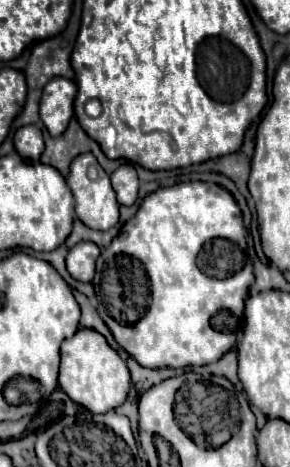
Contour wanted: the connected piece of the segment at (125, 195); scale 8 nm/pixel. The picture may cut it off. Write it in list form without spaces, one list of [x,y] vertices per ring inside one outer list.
[[[125,163],[115,169],[111,175],[111,185],[117,193],[119,205],[133,205],[137,201],[137,191],[139,191],[139,177],[133,165]]]

